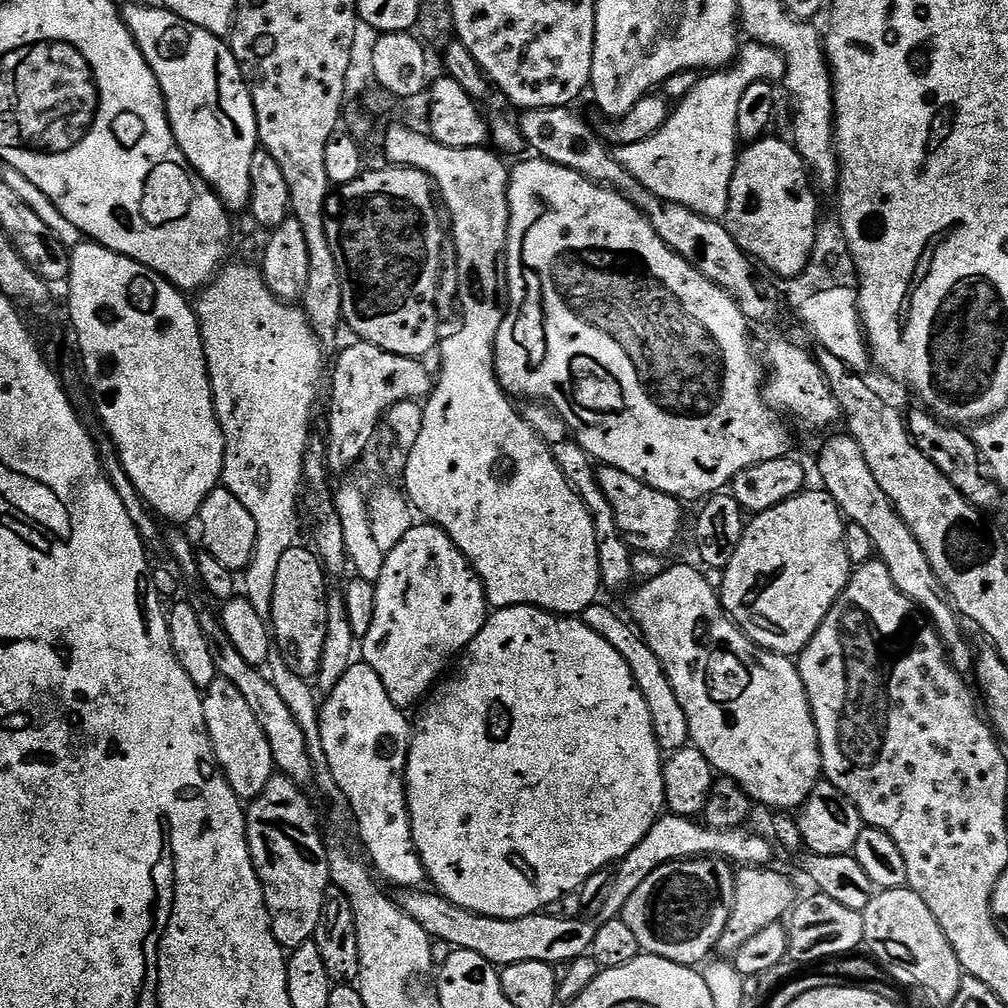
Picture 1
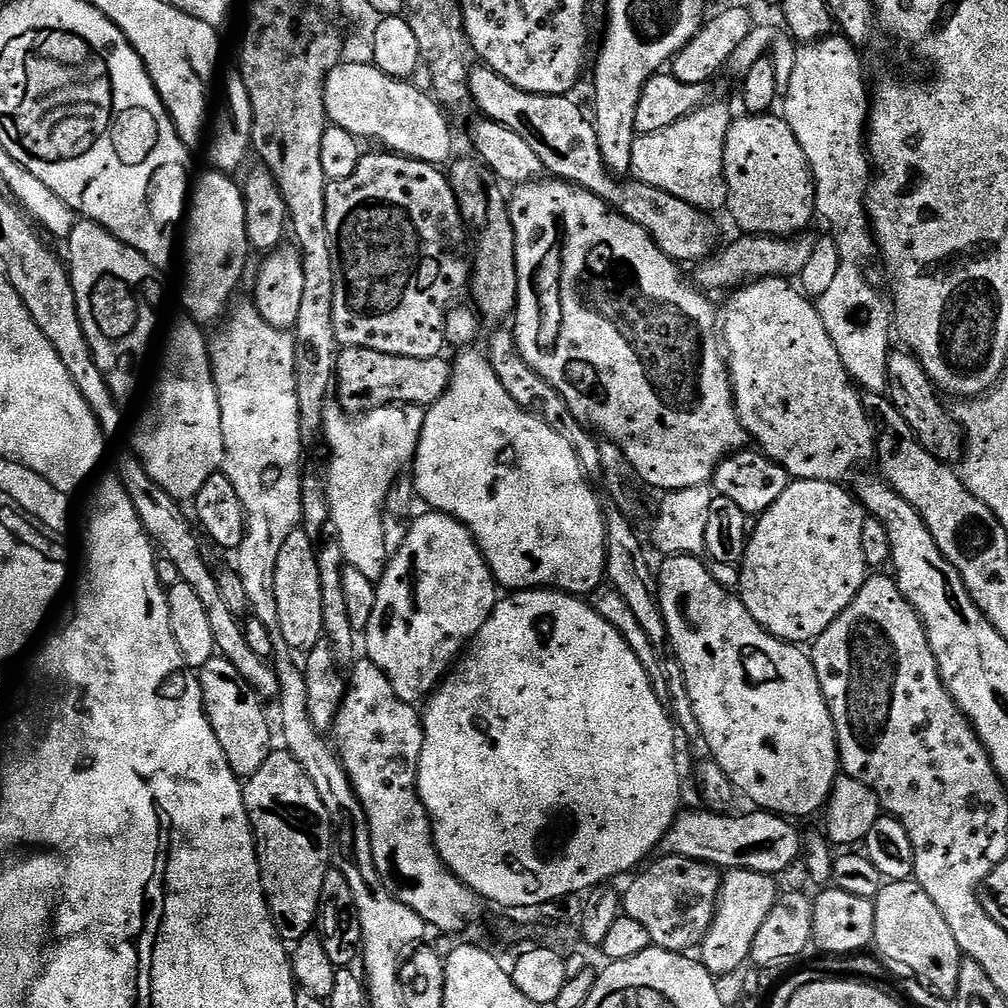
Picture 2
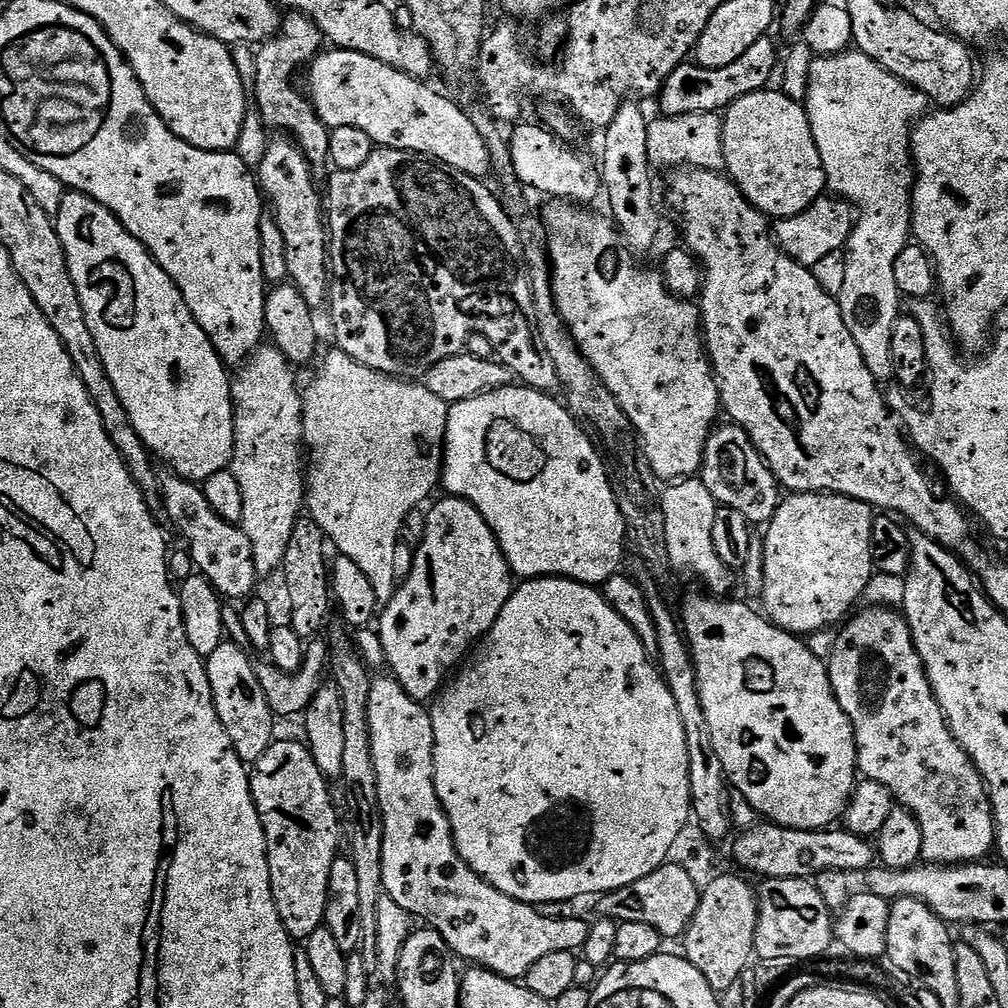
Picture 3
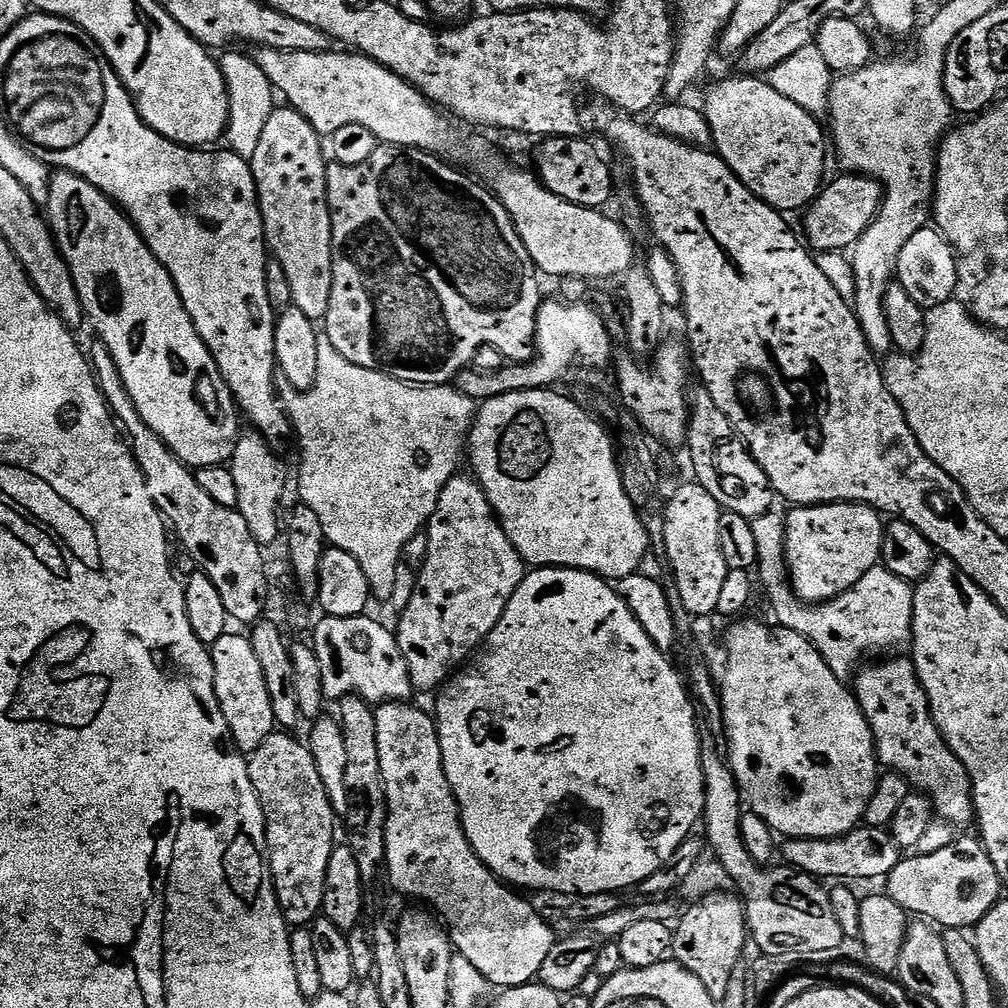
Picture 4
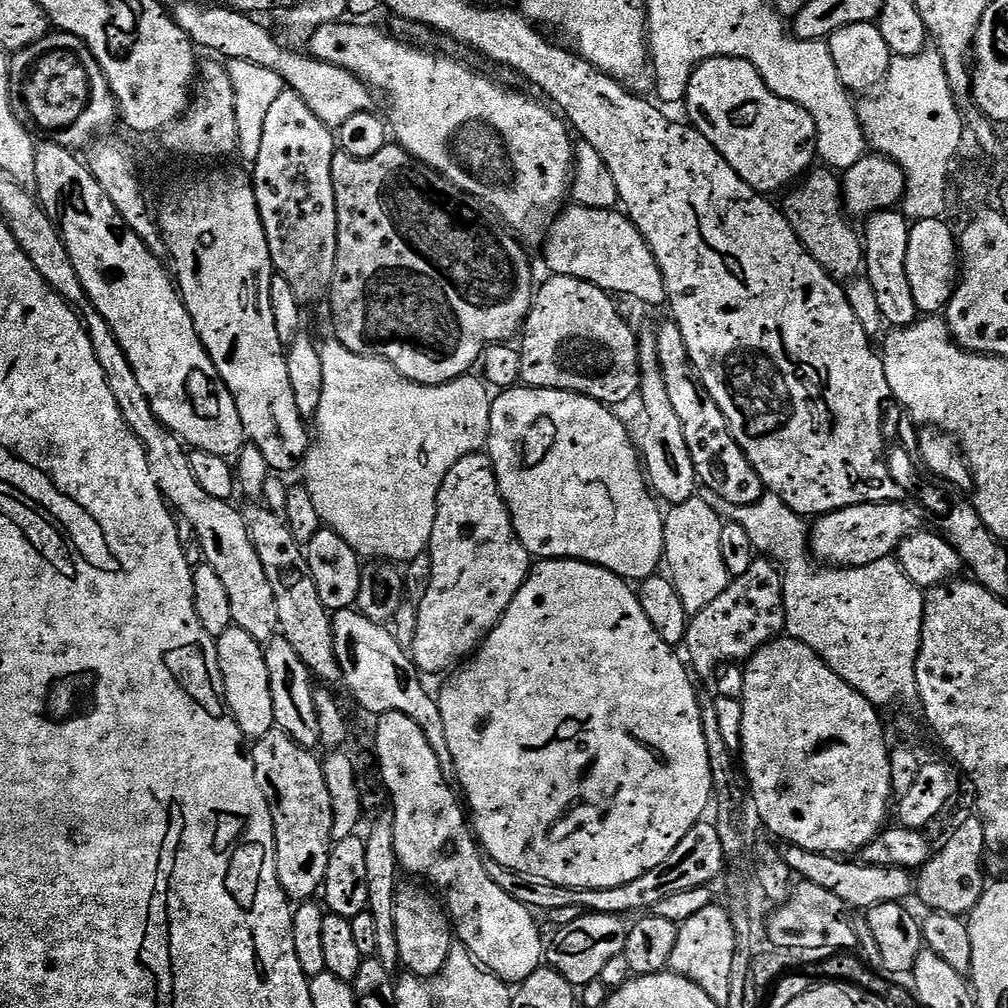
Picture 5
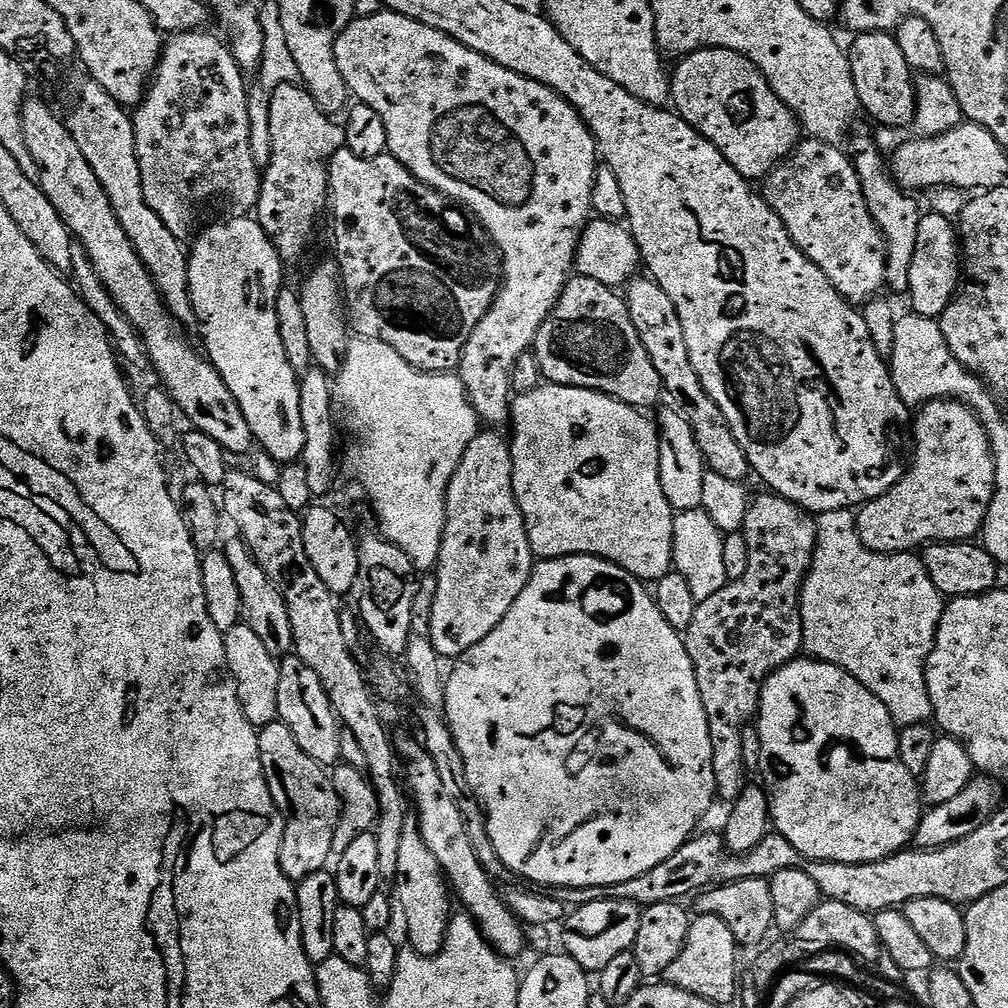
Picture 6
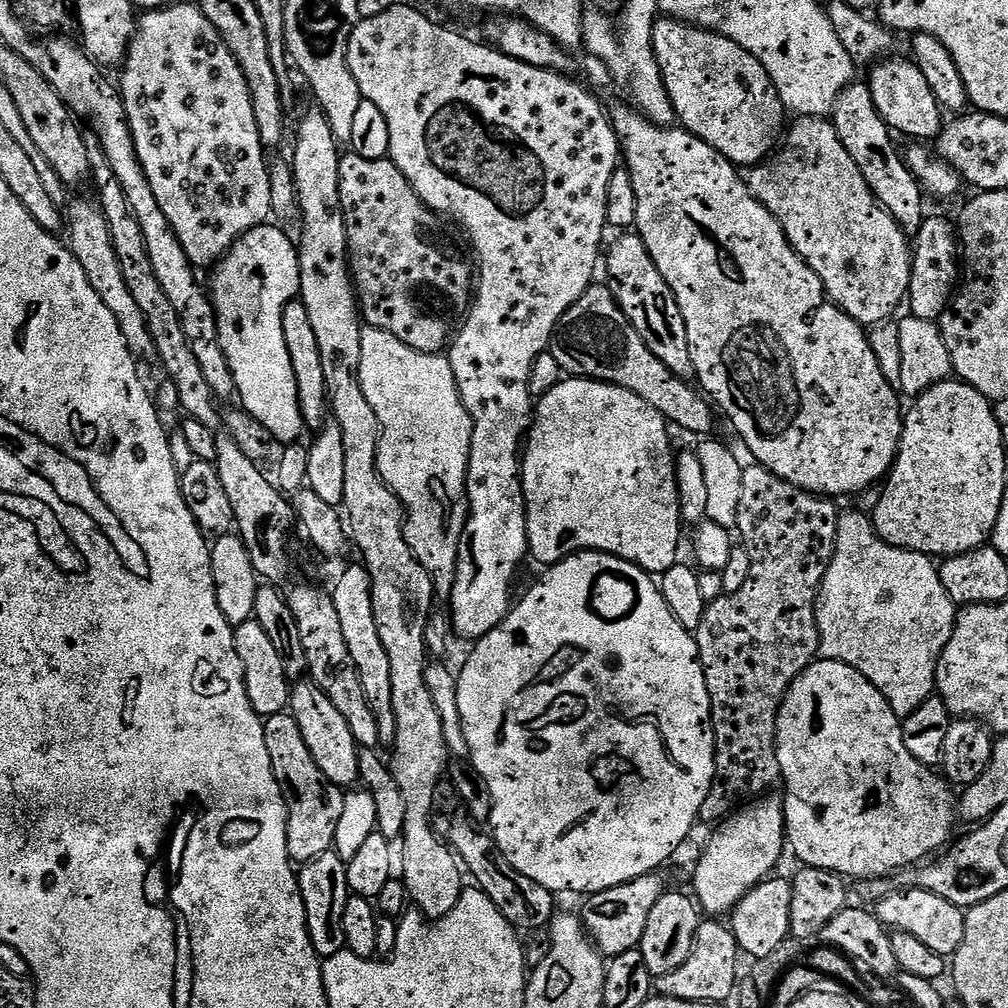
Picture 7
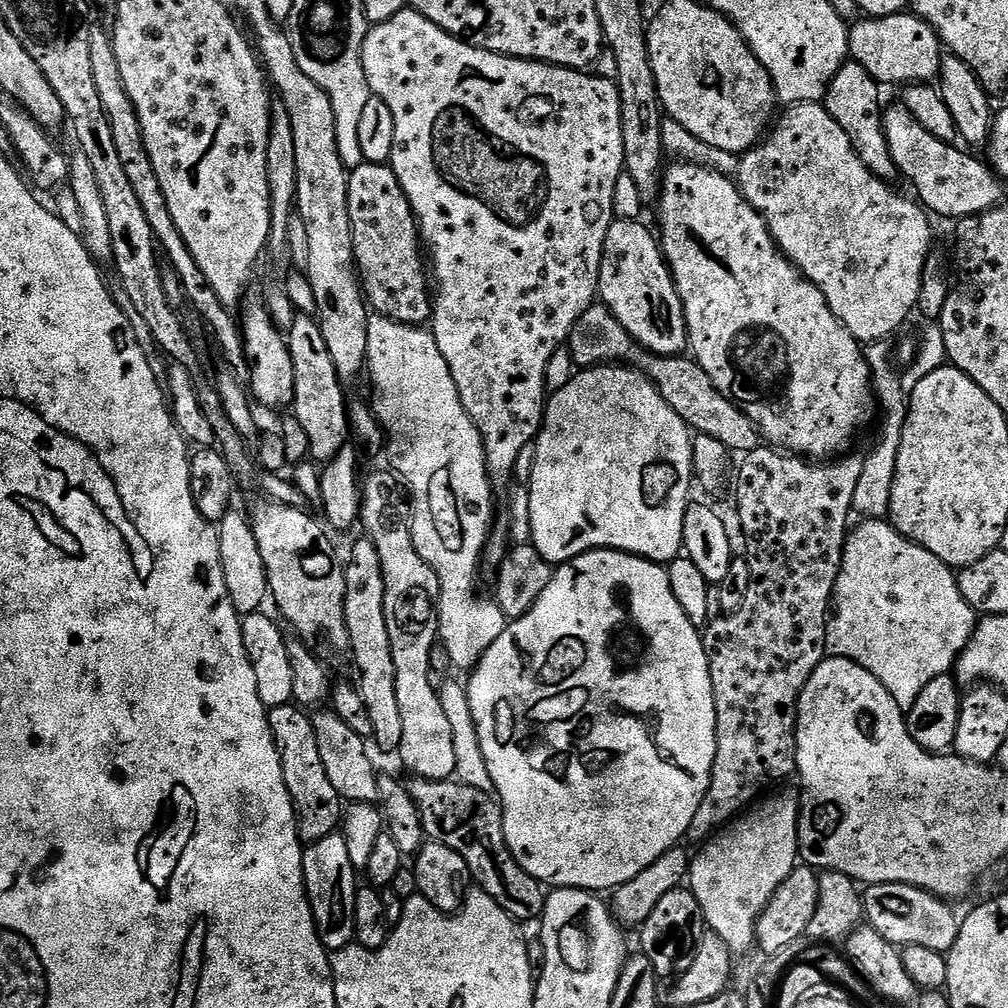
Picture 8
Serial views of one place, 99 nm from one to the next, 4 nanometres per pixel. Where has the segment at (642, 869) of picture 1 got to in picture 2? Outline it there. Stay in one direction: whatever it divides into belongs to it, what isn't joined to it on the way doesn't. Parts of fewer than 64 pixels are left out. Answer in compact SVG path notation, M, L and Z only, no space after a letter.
M688 810L681 811L677 816L676 821L670 826L670 830L664 835L664 842L662 845L663 851L670 856L681 856L687 860L699 860L702 864L710 864L717 870L727 870L733 868L734 870L750 870L751 872L757 872L758 874L766 874L767 876L776 878L779 877L779 872L784 872L792 863L799 861L802 856L802 836L796 833L795 823L789 822L785 817L775 815L771 812L765 812L763 810L752 810L749 816L734 816L735 814L720 815L716 812L709 810L701 810L702 812L688 812Z

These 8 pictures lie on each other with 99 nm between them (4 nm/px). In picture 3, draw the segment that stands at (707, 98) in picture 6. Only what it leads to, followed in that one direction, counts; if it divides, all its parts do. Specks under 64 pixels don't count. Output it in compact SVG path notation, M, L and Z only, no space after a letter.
M765 90L755 92L754 94L746 94L742 98L738 98L723 113L723 142L724 142L724 165L727 175L733 184L739 188L741 194L748 199L751 204L757 206L765 206L764 204L800 204L796 206L807 206L813 204L818 197L822 195L826 188L826 174L822 166L822 158L818 154L818 146L814 142L814 134L810 130L810 122L808 121L808 113L804 111L803 103L797 100L791 100L789 96L785 96L783 91Z

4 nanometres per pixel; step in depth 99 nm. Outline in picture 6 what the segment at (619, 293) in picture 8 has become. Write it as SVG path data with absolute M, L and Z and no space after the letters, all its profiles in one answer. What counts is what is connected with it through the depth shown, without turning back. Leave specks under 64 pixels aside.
M633 279L627 285L628 313L642 338L642 346L646 346L646 354L650 354L650 362L654 362L654 370L658 370L658 378L662 378L665 393L669 397L672 395L671 403L690 422L694 438L704 455L705 465L711 471L722 474L722 478L747 481L747 476L750 476L748 456L742 446L738 446L726 422L726 414L718 410L718 402L706 394L706 386L702 386L702 378L698 378L694 362L690 362L690 350L686 350L686 334L682 334L682 318L678 318L678 310L674 310L670 294L666 294L666 290L662 290L662 286L658 286L655 280L640 279Z

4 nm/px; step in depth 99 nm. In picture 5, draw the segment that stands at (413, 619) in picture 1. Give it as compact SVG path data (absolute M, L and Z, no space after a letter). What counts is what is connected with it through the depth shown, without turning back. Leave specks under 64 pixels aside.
M483 451L475 452L458 462L454 462L454 467L450 469L450 474L446 474L446 478L438 490L438 507L436 508L436 517L434 518L434 534L430 534L427 552L430 556L430 561L433 563L433 573L430 577L430 586L426 596L418 604L418 634L414 634L414 646L410 650L410 655L421 673L444 671L444 673L447 673L449 670L455 669L465 658L471 657L484 637L495 628L502 618L502 614L510 606L510 602L514 602L514 594L518 594L518 590L522 590L522 586L526 582L528 573L532 571L534 563L533 557L529 556L514 530L508 507L502 498L502 490L498 486L498 478L496 477L492 460Z

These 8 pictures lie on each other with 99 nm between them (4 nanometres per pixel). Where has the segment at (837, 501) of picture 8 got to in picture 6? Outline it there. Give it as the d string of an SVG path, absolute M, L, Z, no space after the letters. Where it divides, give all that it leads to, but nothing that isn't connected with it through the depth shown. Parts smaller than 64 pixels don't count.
M775 494L760 496L751 501L748 506L748 513L744 519L742 529L746 540L746 546L749 547L749 568L745 574L737 580L729 580L728 584L713 594L705 601L697 603L694 610L694 622L690 622L688 631L683 633L684 645L694 662L694 674L698 678L698 690L702 694L702 706L706 706L706 722L710 726L710 746L712 747L712 765L714 766L714 782L716 783L716 794L721 800L731 800L733 802L740 799L746 787L744 781L744 727L748 723L755 721L760 707L760 695L762 686L771 672L777 672L784 664L797 659L801 655L804 647L804 631L802 630L802 618L800 617L800 587L804 585L804 579L808 577L808 571L812 569L812 556L816 553L816 526L817 521L803 508L790 502L786 498Z

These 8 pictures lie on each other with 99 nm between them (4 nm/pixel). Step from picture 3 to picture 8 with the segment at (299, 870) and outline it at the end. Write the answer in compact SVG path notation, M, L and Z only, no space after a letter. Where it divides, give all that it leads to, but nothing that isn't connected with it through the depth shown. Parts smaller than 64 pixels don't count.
M290 703L271 709L268 721L282 758L282 774L296 807L301 841L311 842L333 835L342 824L342 799L322 766L312 716L303 707Z

